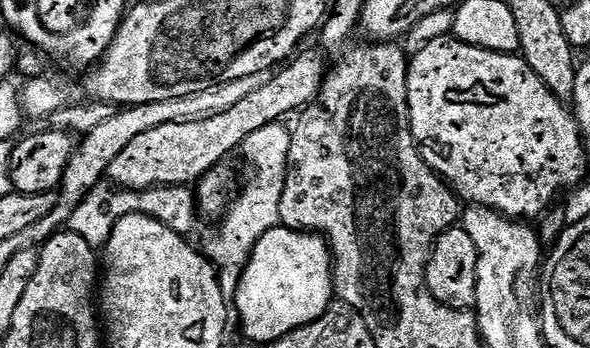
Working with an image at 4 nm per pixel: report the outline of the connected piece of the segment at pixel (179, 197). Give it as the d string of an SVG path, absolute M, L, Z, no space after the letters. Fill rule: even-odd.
M100 184L93 188L72 212L68 223L69 231L78 233L80 237L90 242L92 247L100 248L107 244L114 226L130 213L146 213L183 236L189 235L188 232L192 231L196 224L198 202L195 193L187 185L160 185L141 192L105 186L107 185Z

